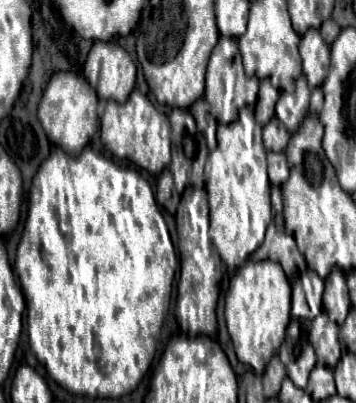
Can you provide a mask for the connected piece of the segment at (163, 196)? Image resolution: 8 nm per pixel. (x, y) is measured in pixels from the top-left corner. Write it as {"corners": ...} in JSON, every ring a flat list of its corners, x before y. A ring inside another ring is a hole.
{"corners":[[164,170,162,176,158,178,158,186,156,186,156,194,158,194,158,202,164,206,164,202,168,202,172,198,172,190,174,190,174,180,170,170]]}

